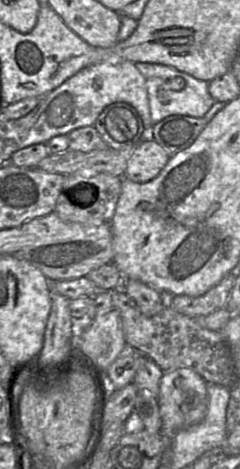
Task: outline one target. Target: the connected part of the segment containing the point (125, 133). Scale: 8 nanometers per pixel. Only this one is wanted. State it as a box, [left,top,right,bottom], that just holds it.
[93,102,143,149]

